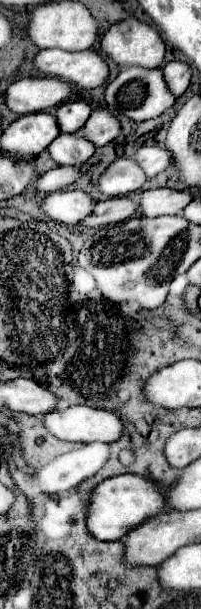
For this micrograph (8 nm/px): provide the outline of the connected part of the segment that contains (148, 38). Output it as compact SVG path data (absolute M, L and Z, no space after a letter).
M134 17L112 25L104 33L100 49L120 67L136 65L144 69L160 67L166 51L158 29Z

